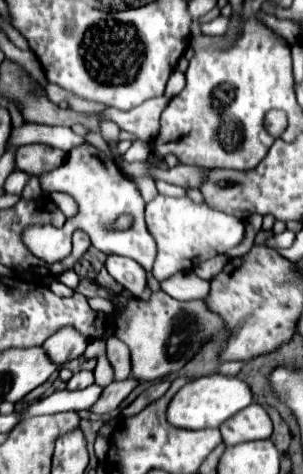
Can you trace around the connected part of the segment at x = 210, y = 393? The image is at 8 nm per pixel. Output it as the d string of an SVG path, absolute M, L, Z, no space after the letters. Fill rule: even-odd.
M211 374L185 384L183 390L179 390L173 396L167 408L167 420L177 428L189 428L189 430L219 428L225 420L235 416L239 410L247 408L251 402L253 402L253 394L243 380L239 380L237 376Z

